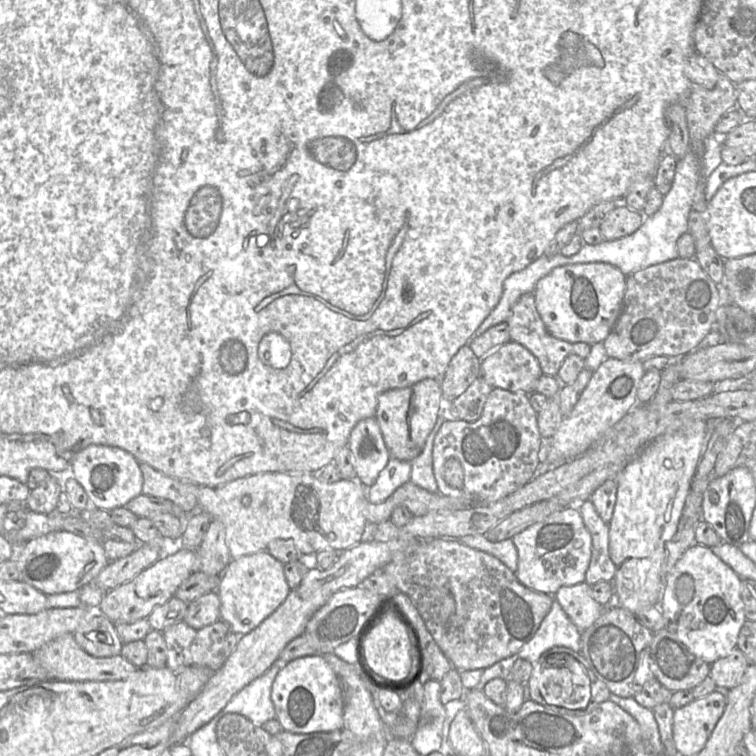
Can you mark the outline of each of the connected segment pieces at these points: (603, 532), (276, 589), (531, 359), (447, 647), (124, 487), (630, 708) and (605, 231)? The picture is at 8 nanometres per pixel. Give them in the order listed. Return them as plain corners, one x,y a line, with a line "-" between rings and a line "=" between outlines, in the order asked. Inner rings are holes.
589,499
576,506
592,537
592,553
585,582
590,586
601,580
612,582
616,566
609,556
609,524
602,520
=
259,551
232,558
219,578
220,617
237,635
245,635
260,625
287,598
290,587
284,574
284,564
268,551
=
508,341
488,353
481,360
481,376
493,387
511,392
530,394
535,392
538,379
543,375
536,357
523,345
=
434,538
420,545
410,545
382,568
395,580
398,590
408,595
437,645
458,671
486,669
516,653
537,632
551,609
554,597
523,585
516,573
493,555
468,547
459,538
-
451,594
455,611
445,618
444,597
=
94,444
80,451
68,473
75,478
90,499
90,507
111,511
125,505
142,493
143,474
140,462
129,452
116,446
=
611,693
609,700
620,706
639,723
647,749
655,755
663,754
659,728
650,708
641,706
633,697
620,697
=
622,202
609,212
599,228
605,241
616,240
634,233
643,223
645,216
634,211

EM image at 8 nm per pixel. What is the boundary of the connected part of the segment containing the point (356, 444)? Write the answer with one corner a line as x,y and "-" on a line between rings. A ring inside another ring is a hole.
369,417
359,421
350,432
347,446
353,456
354,479
369,488
390,460
376,419

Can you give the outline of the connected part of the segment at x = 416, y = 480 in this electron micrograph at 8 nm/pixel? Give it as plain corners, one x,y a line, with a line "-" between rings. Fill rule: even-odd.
446,407
443,408
442,411
443,416
440,414
438,417
433,429
426,438
422,451
414,460
411,461
410,481
431,493
439,493
439,488
433,473
432,450
437,432
444,420
449,418
447,416

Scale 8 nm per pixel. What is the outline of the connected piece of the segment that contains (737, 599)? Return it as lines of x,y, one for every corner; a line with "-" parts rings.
700,544
690,546
672,570
664,576
664,591
658,608
666,619
666,629
677,635
692,654
710,665
737,648
739,631
746,621
741,597
741,580
711,548

